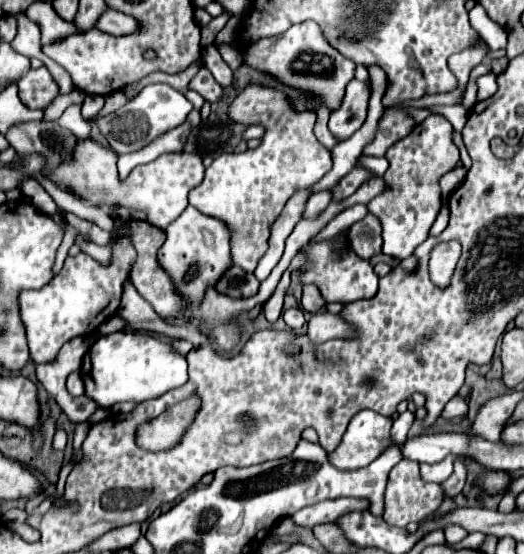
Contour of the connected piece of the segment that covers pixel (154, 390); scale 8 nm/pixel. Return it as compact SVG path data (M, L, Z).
M117 331L99 337L83 357L81 377L85 381L85 395L99 407L111 407L121 401L141 403L157 399L163 393L187 383L187 361L171 343L165 343L143 331Z

